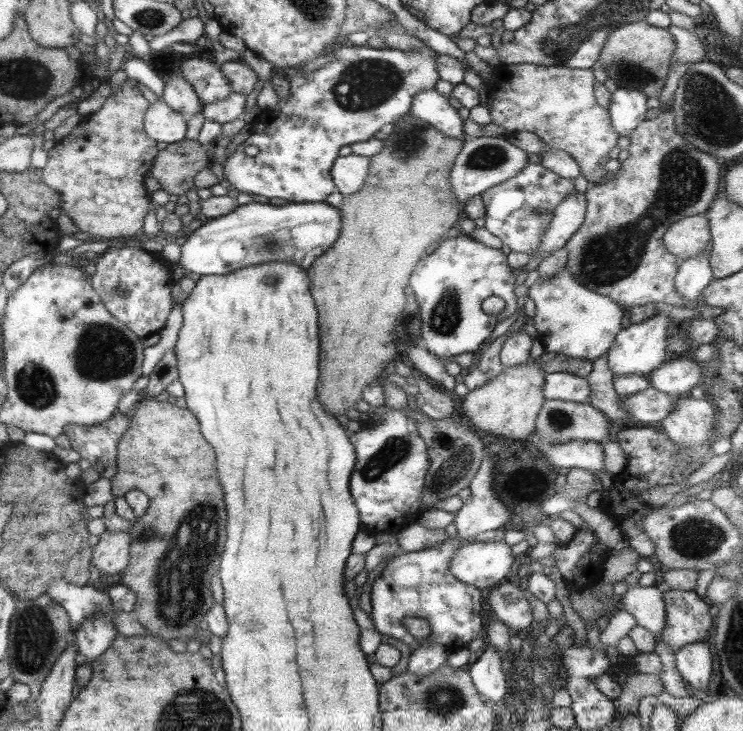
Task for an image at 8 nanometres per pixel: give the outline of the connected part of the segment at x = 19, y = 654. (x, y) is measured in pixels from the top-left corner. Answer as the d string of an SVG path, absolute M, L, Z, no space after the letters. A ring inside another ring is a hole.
M39 595L36 599L15 599L14 613L8 628L8 644L5 658L9 663L9 674L13 682L27 684L30 689L30 700L38 698L41 683L49 674L59 654L65 650L73 632L67 613L49 595ZM35 604L37 604L37 620L35 620Z

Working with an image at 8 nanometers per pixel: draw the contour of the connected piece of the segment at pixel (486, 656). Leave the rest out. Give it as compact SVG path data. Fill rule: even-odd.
M489 645L475 660L466 666L473 687L483 700L496 703L507 690L505 675L501 671L499 650Z

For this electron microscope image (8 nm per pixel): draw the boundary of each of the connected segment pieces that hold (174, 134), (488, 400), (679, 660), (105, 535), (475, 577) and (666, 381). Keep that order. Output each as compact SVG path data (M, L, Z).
M161 99L147 107L143 126L144 133L155 142L173 144L185 139L185 118Z
M530 360L517 367L503 369L501 373L481 387L467 392L461 399L463 418L487 434L493 434L500 442L526 441L535 430L535 419L541 411L543 400L543 376L537 360Z
M701 641L698 643L685 644L685 646L674 652L674 656L676 669L688 687L691 688L691 690L704 692L709 682L709 676L711 676L711 666L716 664L710 642Z
M104 530L99 535L97 544L92 547L90 564L95 566L101 575L120 575L128 562L129 544L128 533Z
M473 541L453 553L449 572L463 584L491 589L505 581L512 562L511 548L505 541Z
M686 357L661 364L646 377L649 386L655 390L677 397L685 395L685 392L696 386L702 373L700 363L696 363L691 357Z

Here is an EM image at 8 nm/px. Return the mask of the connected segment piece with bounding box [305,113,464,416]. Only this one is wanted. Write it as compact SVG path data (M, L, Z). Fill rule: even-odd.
M408 113L393 121L391 126L381 151L369 157L369 170L363 187L353 194L344 195L340 201L338 212L341 225L337 240L305 271L309 293L319 312L318 336L321 338L318 366L321 382L315 388L316 399L325 413L331 416L347 416L347 410L355 408L357 400L362 398L363 388L378 384L383 377L381 370L389 362L397 361L397 350L393 348L393 324L406 303L404 290L409 274L425 256L425 248L446 237L462 209L451 192L449 172L464 141L446 137Z

